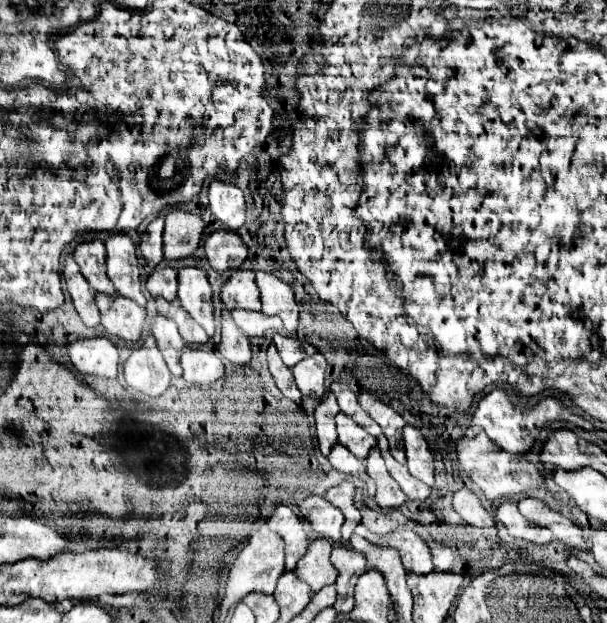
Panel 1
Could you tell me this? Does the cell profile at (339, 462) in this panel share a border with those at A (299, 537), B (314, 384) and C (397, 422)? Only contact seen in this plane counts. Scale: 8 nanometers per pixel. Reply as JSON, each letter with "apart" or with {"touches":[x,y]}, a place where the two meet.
{"A":"apart","B":"apart","C":"apart"}

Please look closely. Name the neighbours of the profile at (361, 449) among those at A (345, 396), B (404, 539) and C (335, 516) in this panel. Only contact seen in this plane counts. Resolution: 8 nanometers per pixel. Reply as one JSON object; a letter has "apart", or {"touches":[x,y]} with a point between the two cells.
{"A":{"touches":[346,414]},"B":"apart","C":"apart"}

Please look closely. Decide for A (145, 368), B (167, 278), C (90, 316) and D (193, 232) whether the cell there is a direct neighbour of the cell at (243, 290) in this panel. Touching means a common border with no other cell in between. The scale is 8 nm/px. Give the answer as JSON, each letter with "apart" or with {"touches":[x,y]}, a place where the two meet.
{"A":"apart","B":"apart","C":"apart","D":"apart"}

